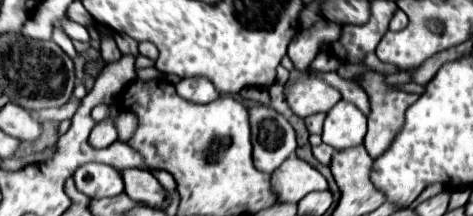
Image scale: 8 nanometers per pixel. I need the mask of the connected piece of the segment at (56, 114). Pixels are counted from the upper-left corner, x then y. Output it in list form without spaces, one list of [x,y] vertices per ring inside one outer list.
[[[68,104],[68,106],[64,106],[64,108],[32,110],[32,114],[34,114],[34,118],[38,118],[40,122],[44,122],[44,120],[56,120],[56,122],[62,122],[62,120],[66,120],[66,118],[72,118],[74,110],[76,110],[76,104]]]

